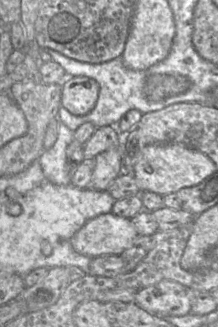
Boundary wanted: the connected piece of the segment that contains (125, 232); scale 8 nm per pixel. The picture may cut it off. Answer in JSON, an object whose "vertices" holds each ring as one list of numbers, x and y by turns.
{"vertices":[[110,212,88,220,70,243,77,253,95,258,107,254,121,255,137,236,130,219]]}

